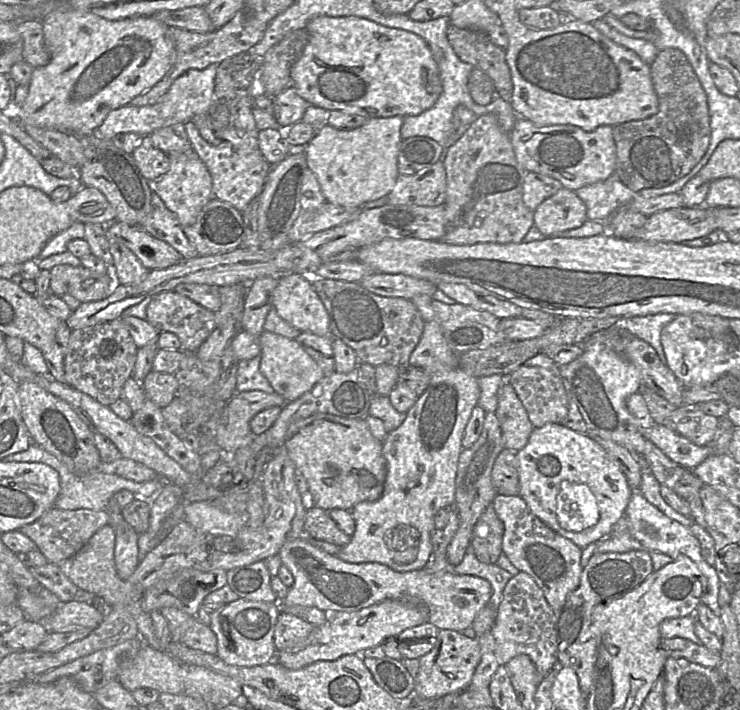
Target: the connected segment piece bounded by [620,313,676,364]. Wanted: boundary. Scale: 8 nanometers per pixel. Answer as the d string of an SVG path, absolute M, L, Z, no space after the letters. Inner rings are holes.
M659 313L648 316L620 318L620 326L630 334L650 344L657 352L660 360L666 364L666 357L661 342L661 331L676 315Z

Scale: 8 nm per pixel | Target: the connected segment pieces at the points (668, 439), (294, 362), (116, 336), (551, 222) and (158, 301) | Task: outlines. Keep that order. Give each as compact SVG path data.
M654 425L643 429L645 437L674 462L688 469L694 469L708 456L713 455L710 445L698 446L665 425Z
M263 331L259 335L259 344L260 371L270 382L274 392L281 395L286 402L295 401L325 376L317 363L295 340Z
M121 318L71 330L64 357L65 381L73 388L88 394L101 404L109 407L116 400L120 399L125 382L132 377L137 351L138 347Z
M561 188L534 211L534 226L546 237L578 228L587 220L587 207L577 193Z
M174 290L152 296L146 309L146 319L159 332L175 334L181 342L181 350L195 353L215 328L215 314Z

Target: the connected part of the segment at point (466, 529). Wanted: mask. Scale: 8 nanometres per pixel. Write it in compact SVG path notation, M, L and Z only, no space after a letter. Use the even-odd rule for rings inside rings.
M486 412L482 432L477 441L469 448L463 448L457 466L455 479L455 500L453 509L459 517L459 526L446 549L446 558L450 567L458 565L464 558L474 537L474 529L484 510L497 495L491 473L494 462L501 451L506 449L503 444L502 431L495 412Z

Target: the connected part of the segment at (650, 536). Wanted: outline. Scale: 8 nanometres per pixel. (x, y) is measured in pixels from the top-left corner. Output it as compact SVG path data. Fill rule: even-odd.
M633 491L625 511L629 521L629 531L632 536L641 542L647 551L661 552L669 555L674 560L680 557L689 557L698 566L708 581L708 590L702 598L702 604L708 606L714 614L720 617L721 606L719 604L720 580L713 566L709 565L701 554L701 546L698 539L686 527L669 518L657 507L651 504L640 492Z

